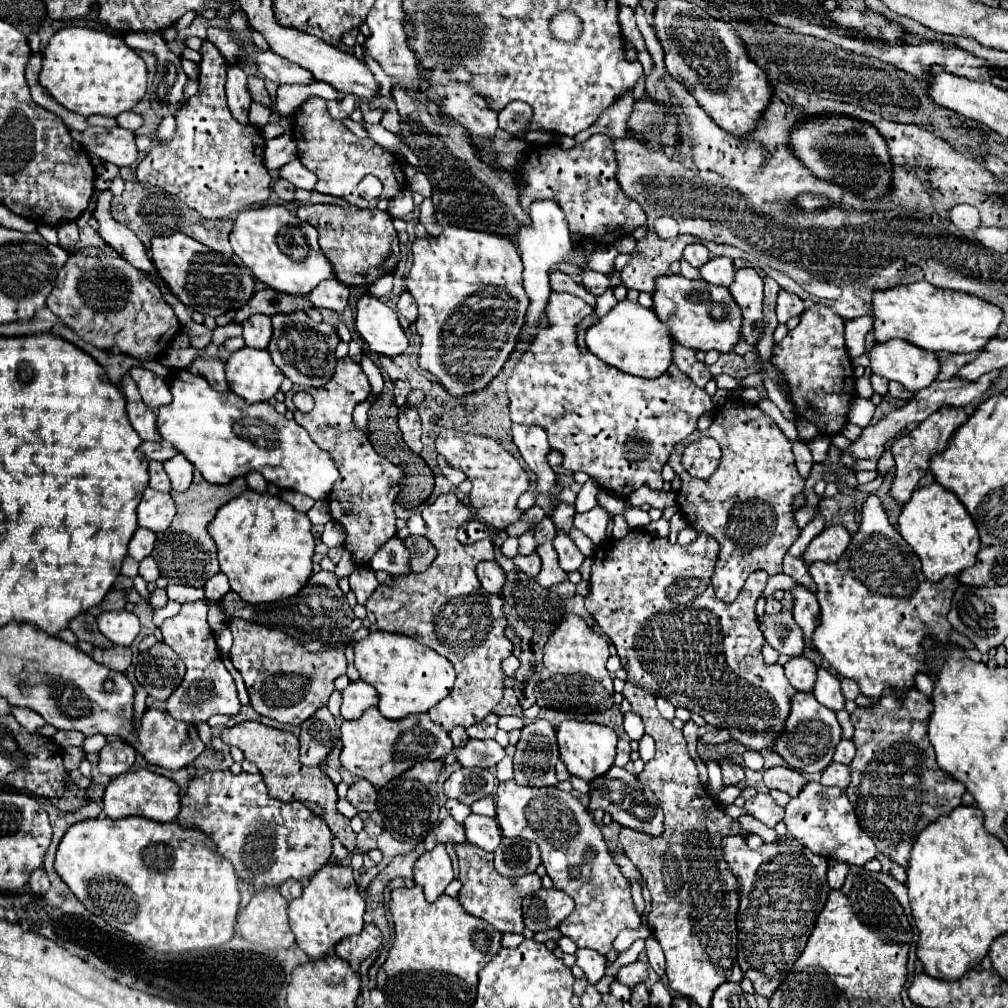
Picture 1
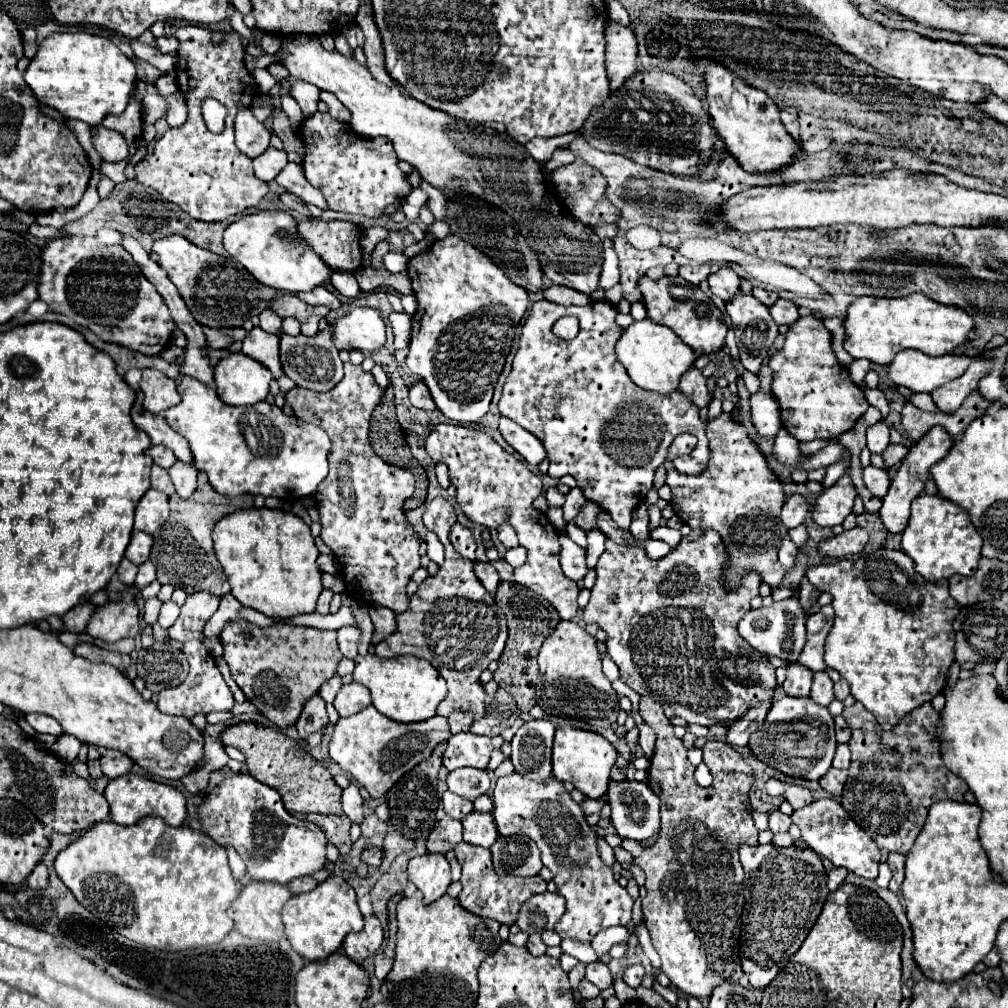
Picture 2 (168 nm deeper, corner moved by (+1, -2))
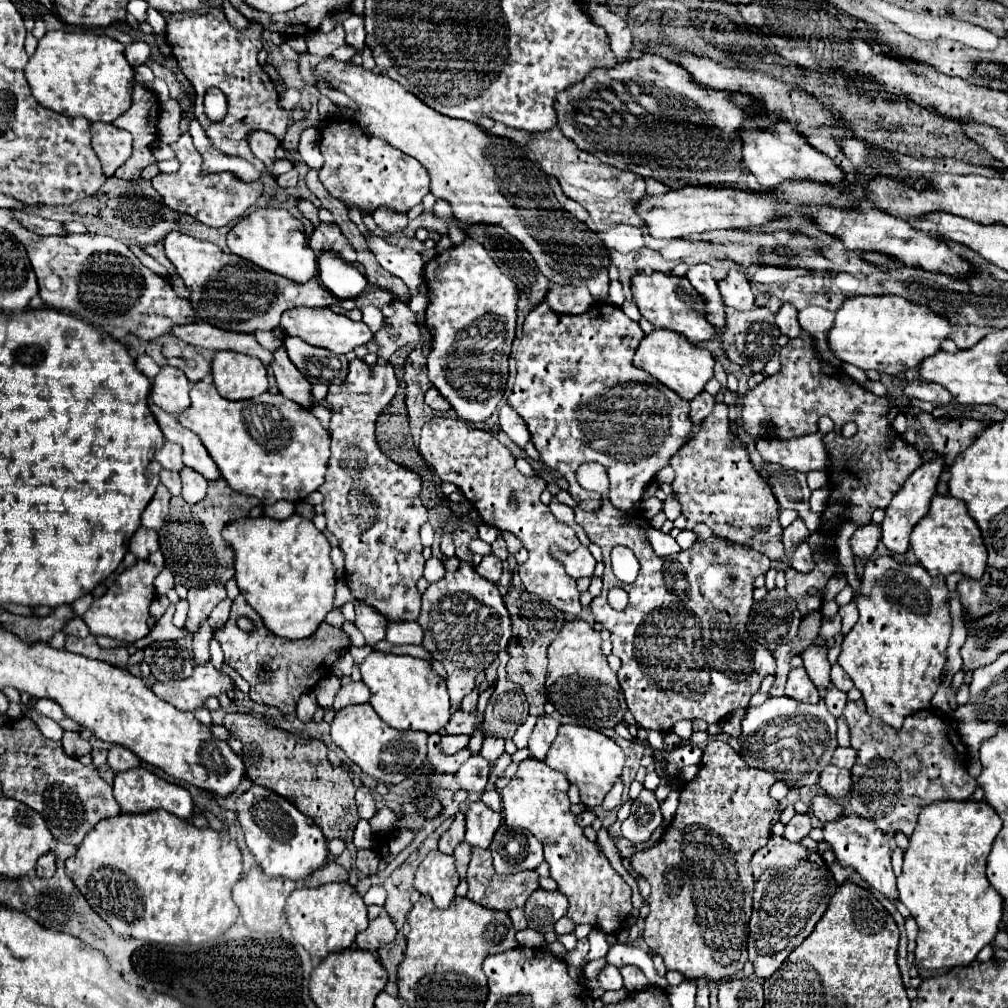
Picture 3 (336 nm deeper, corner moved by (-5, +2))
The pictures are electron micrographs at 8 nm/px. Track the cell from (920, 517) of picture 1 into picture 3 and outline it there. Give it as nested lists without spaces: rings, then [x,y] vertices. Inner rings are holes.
[[[936,494],[932,498],[928,514],[910,534],[910,548],[930,576],[950,576],[956,572],[978,580],[986,572],[986,546],[982,542],[980,528],[968,514],[966,504],[954,496]]]

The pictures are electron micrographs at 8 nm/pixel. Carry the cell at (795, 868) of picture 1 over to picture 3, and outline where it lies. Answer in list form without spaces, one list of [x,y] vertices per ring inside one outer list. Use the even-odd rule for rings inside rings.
[[[772,836],[764,848],[752,856],[754,870],[754,910],[750,918],[748,954],[758,978],[772,976],[788,954],[798,948],[814,930],[838,884],[818,852],[808,852],[802,844]]]

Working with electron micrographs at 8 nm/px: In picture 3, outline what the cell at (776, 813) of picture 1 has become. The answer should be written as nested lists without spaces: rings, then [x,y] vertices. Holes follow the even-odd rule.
[[[796,814],[788,824],[786,824],[786,832],[784,838],[790,842],[800,842],[802,838],[806,838],[812,830],[812,822],[806,814]]]

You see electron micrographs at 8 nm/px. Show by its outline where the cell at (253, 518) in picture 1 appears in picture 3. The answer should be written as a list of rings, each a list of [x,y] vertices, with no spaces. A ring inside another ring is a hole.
[[[298,514],[286,518],[286,520],[272,520],[272,518],[242,518],[238,522],[232,522],[228,528],[224,528],[222,536],[236,552],[236,582],[240,586],[240,592],[248,600],[248,604],[258,612],[264,626],[288,640],[302,640],[306,636],[312,636],[318,626],[324,622],[326,614],[332,610],[334,600],[334,586],[336,586],[336,572],[330,562],[330,544],[326,536],[314,526],[312,520],[306,520]]]

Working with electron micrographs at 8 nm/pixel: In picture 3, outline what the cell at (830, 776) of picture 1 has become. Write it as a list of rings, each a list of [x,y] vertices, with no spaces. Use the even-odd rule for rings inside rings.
[[[826,766],[820,774],[820,780],[818,780],[818,786],[832,798],[838,798],[842,800],[848,792],[850,792],[850,786],[852,786],[852,780],[850,780],[850,770],[844,770],[844,768],[838,768],[838,766]]]

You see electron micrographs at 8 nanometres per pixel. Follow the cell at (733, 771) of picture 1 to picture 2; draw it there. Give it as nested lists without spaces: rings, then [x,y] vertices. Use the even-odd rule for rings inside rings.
[[[642,696],[642,698],[640,698],[640,714],[642,714],[644,722],[656,732],[656,746],[654,746],[654,754],[652,754],[652,760],[650,760],[650,768],[648,768],[648,786],[652,788],[652,792],[660,794],[660,798],[662,798],[662,832],[660,832],[656,844],[652,844],[652,846],[646,846],[646,848],[644,848],[644,846],[642,846],[640,842],[636,842],[636,840],[622,840],[622,848],[628,850],[628,852],[632,854],[632,860],[634,860],[632,864],[634,864],[634,866],[640,866],[640,868],[644,870],[644,874],[646,874],[646,884],[644,884],[644,886],[646,886],[648,894],[646,894],[644,900],[642,900],[642,912],[644,912],[644,922],[646,922],[646,928],[648,928],[648,932],[650,932],[652,944],[654,944],[656,952],[658,952],[660,958],[662,958],[662,972],[670,978],[670,982],[672,982],[680,992],[684,992],[684,994],[688,994],[688,996],[694,996],[694,998],[698,998],[698,1000],[706,1000],[706,998],[712,994],[712,990],[714,990],[716,986],[720,986],[722,982],[732,982],[732,984],[736,984],[736,982],[742,978],[742,974],[744,974],[744,972],[742,972],[742,966],[740,966],[740,956],[738,956],[740,914],[742,914],[742,906],[744,906],[744,892],[742,892],[744,870],[742,870],[740,860],[738,860],[738,846],[740,846],[740,844],[752,844],[752,846],[758,844],[758,830],[756,830],[756,826],[754,826],[754,820],[752,820],[752,816],[750,816],[750,806],[748,806],[748,790],[750,790],[750,786],[752,786],[752,782],[754,782],[754,770],[744,762],[744,758],[734,750],[734,746],[730,746],[730,744],[726,744],[726,742],[718,742],[718,740],[708,740],[708,742],[704,744],[702,752],[704,752],[704,764],[710,768],[710,772],[712,772],[712,776],[714,776],[714,784],[712,784],[712,788],[702,788],[702,786],[698,786],[696,780],[694,780],[694,770],[696,770],[696,768],[690,764],[690,760],[688,760],[688,756],[686,756],[688,750],[684,748],[682,740],[674,736],[672,724],[670,724],[668,718],[664,718],[664,712],[662,712],[660,704],[656,704],[650,696]],[[738,770],[744,770],[744,776],[738,776]]]

